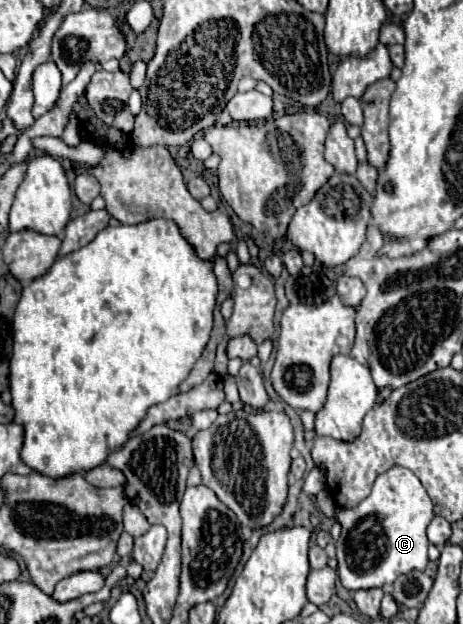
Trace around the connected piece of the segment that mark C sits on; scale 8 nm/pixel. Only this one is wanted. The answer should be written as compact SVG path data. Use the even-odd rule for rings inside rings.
M394 466L388 472L380 474L374 482L374 488L368 498L364 498L354 508L342 508L336 506L334 510L336 520L342 526L342 536L338 538L338 576L348 590L360 590L360 588L376 588L384 584L392 584L398 574L408 574L410 570L424 570L428 564L428 538L426 538L426 526L434 518L434 504L422 486L422 482L402 466Z

